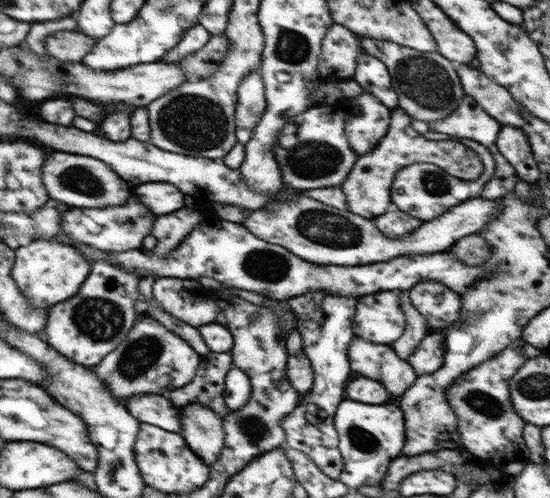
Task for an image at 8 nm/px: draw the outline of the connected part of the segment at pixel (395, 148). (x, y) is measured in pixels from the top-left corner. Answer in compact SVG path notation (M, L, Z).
M400 107L391 109L391 123L386 135L371 151L359 155L347 180L340 187L344 192L349 212L364 218L374 218L391 210L393 208L391 189L395 176L404 169L404 166L410 164L430 163L439 166L453 178L464 181L476 181L482 175L482 161L466 141L455 138L428 140L412 127L411 119L411 116Z

